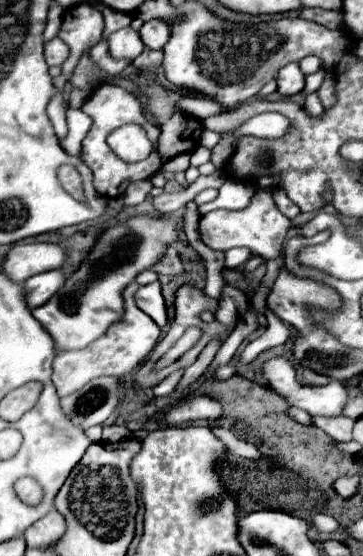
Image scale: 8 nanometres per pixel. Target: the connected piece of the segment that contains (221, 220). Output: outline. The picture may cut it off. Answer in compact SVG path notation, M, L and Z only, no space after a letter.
M256 191L250 205L240 209L240 211L226 211L226 209L216 209L200 217L200 235L204 245L210 249L232 249L232 247L248 247L254 255L260 255L265 260L280 259L282 243L286 231L292 229L292 221L282 215L272 199L270 191Z

